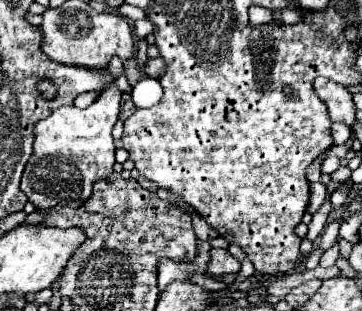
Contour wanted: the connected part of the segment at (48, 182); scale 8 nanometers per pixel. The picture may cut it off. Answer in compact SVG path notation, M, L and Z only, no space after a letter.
M112 83L108 89L102 91L102 95L88 107L78 109L74 105L64 105L58 111L54 111L50 117L42 119L34 127L34 151L32 157L26 163L26 169L22 173L22 191L26 193L28 201L36 209L52 209L56 205L62 207L80 207L80 195L92 195L92 185L112 173L114 161L114 139L112 139L112 127L120 113L120 91Z

